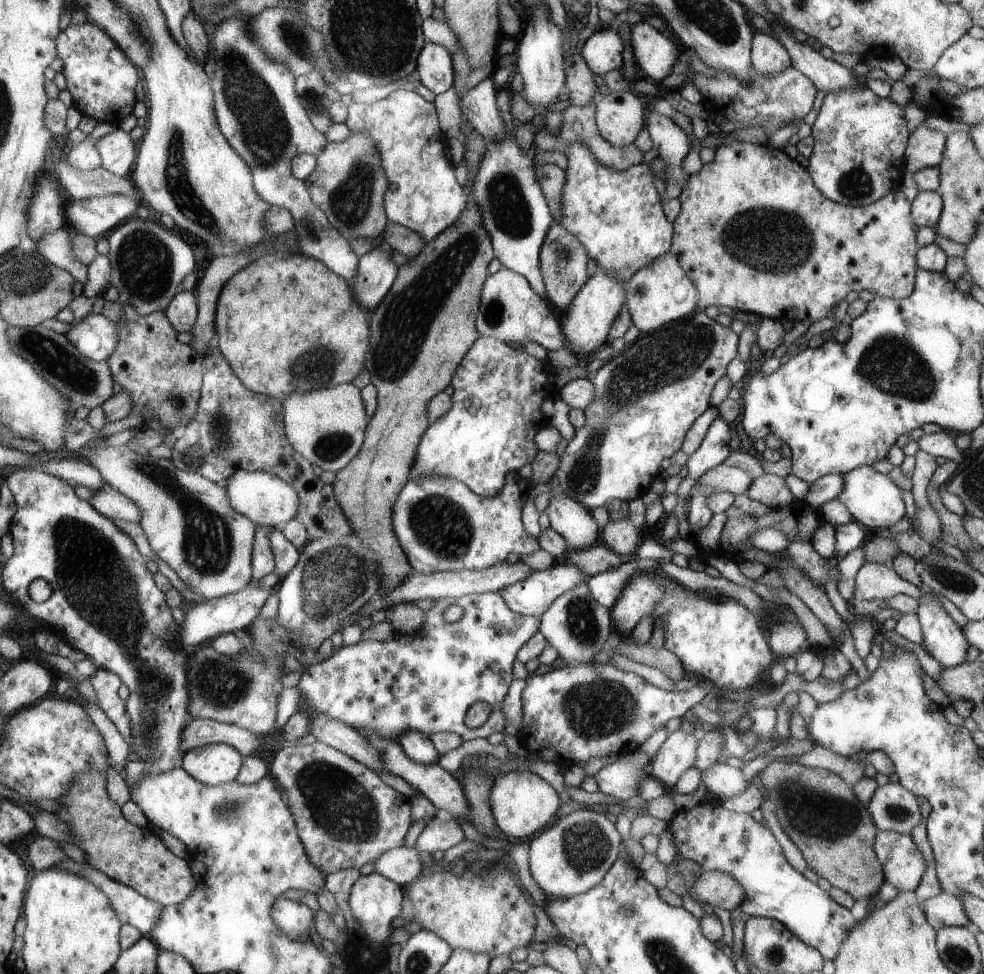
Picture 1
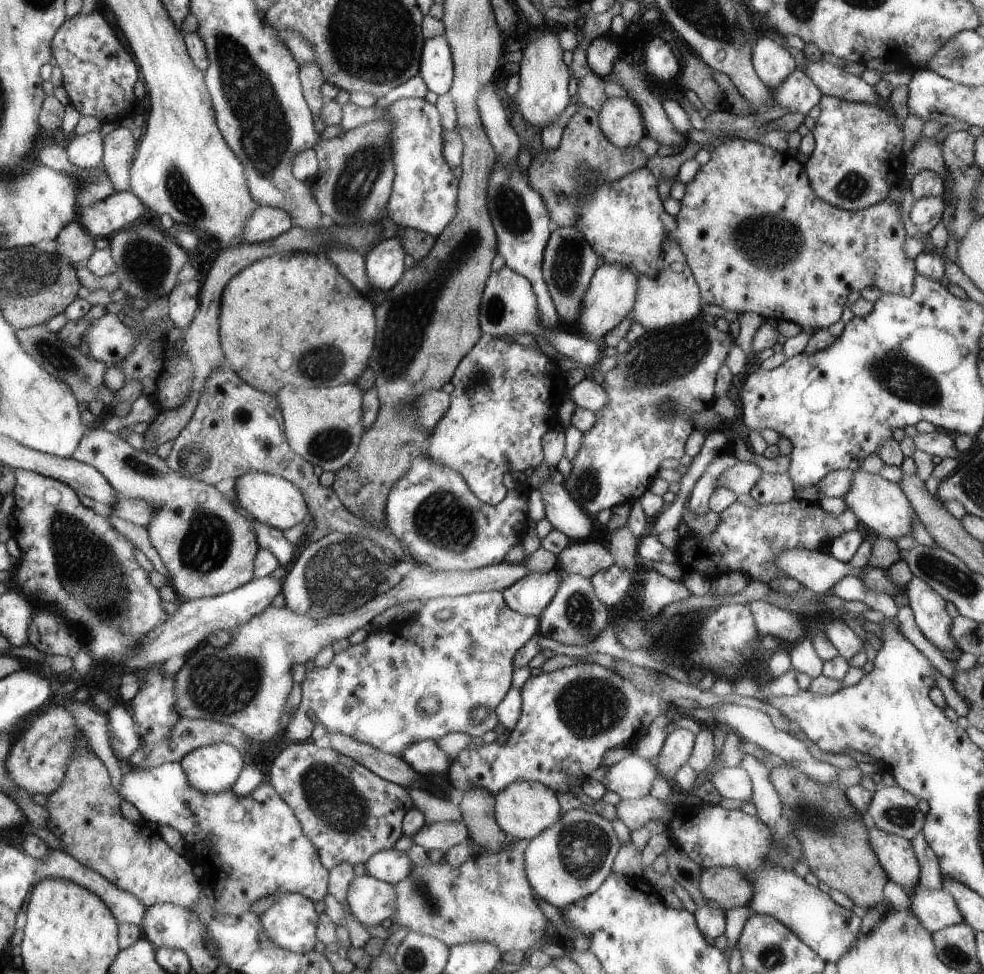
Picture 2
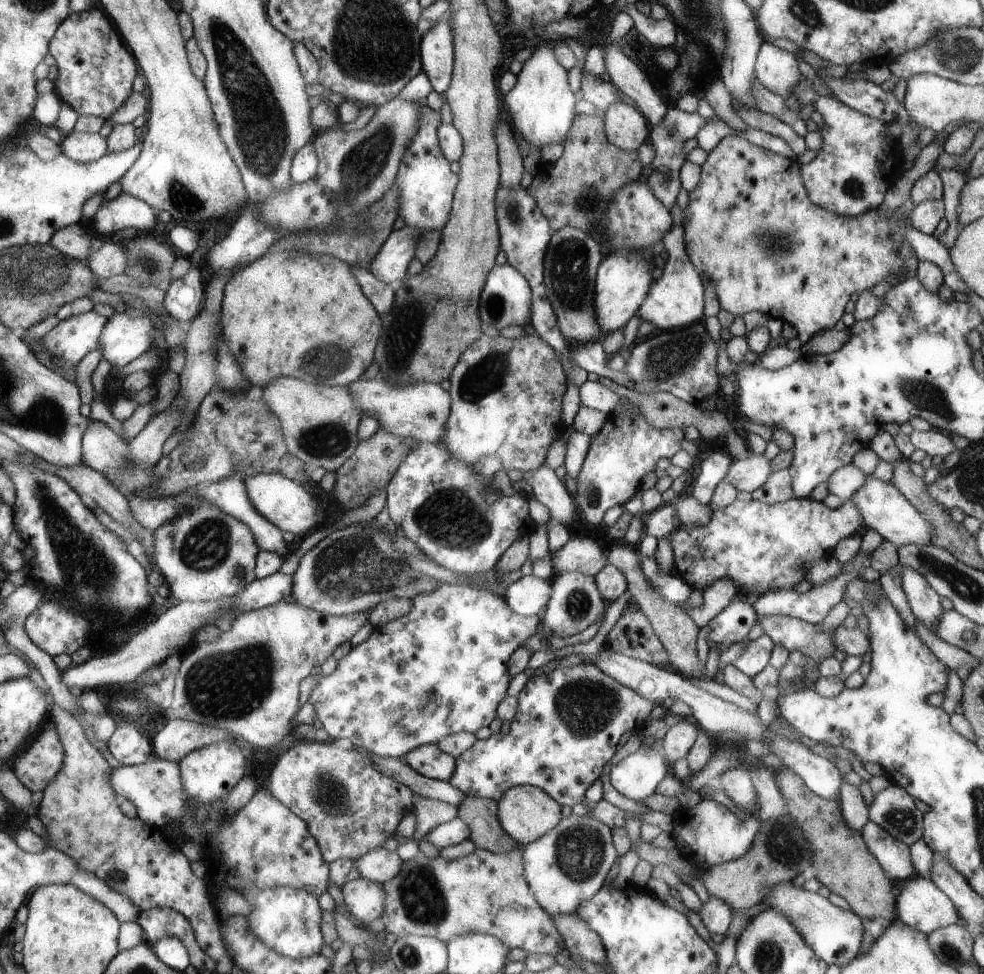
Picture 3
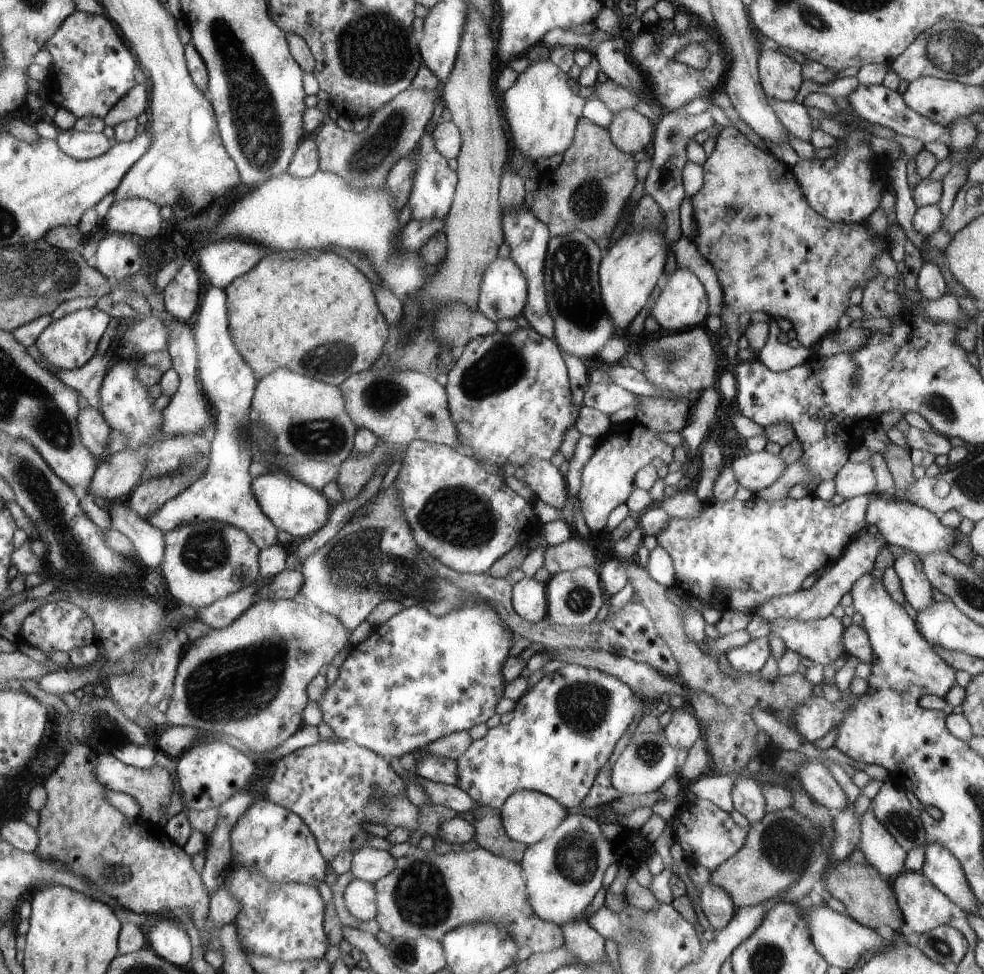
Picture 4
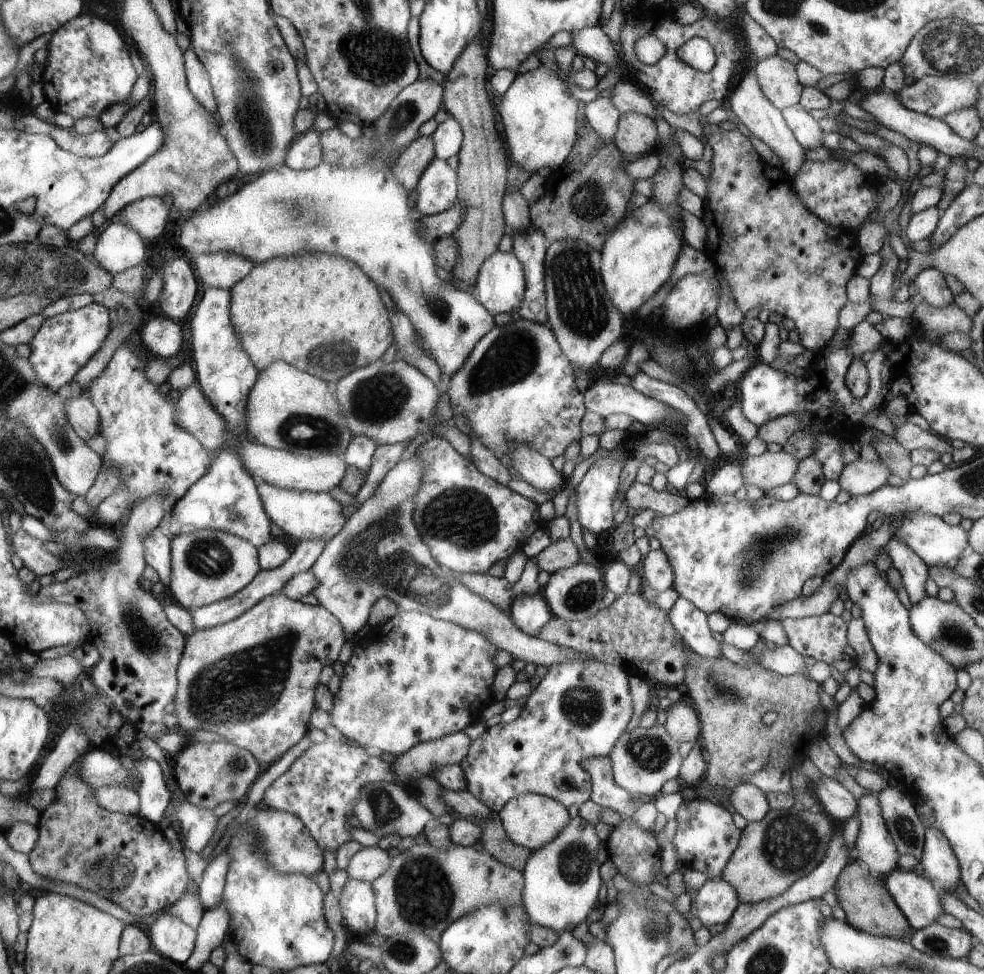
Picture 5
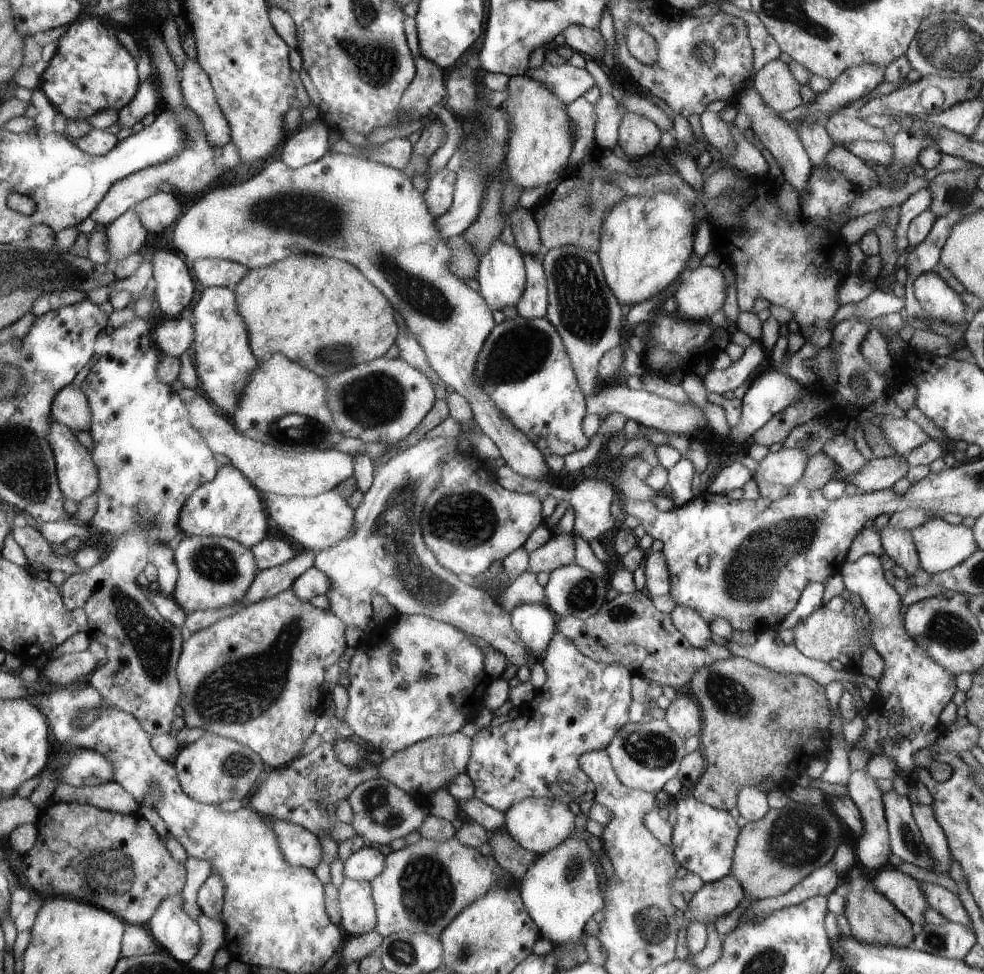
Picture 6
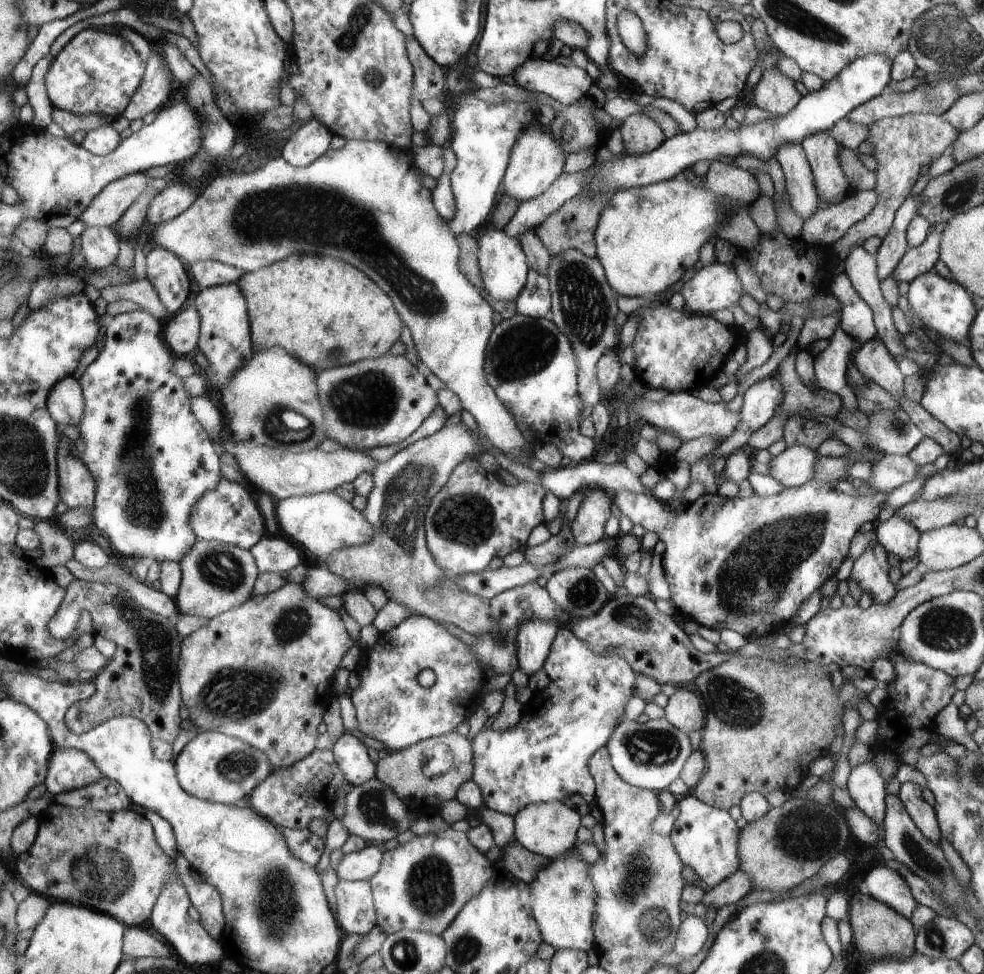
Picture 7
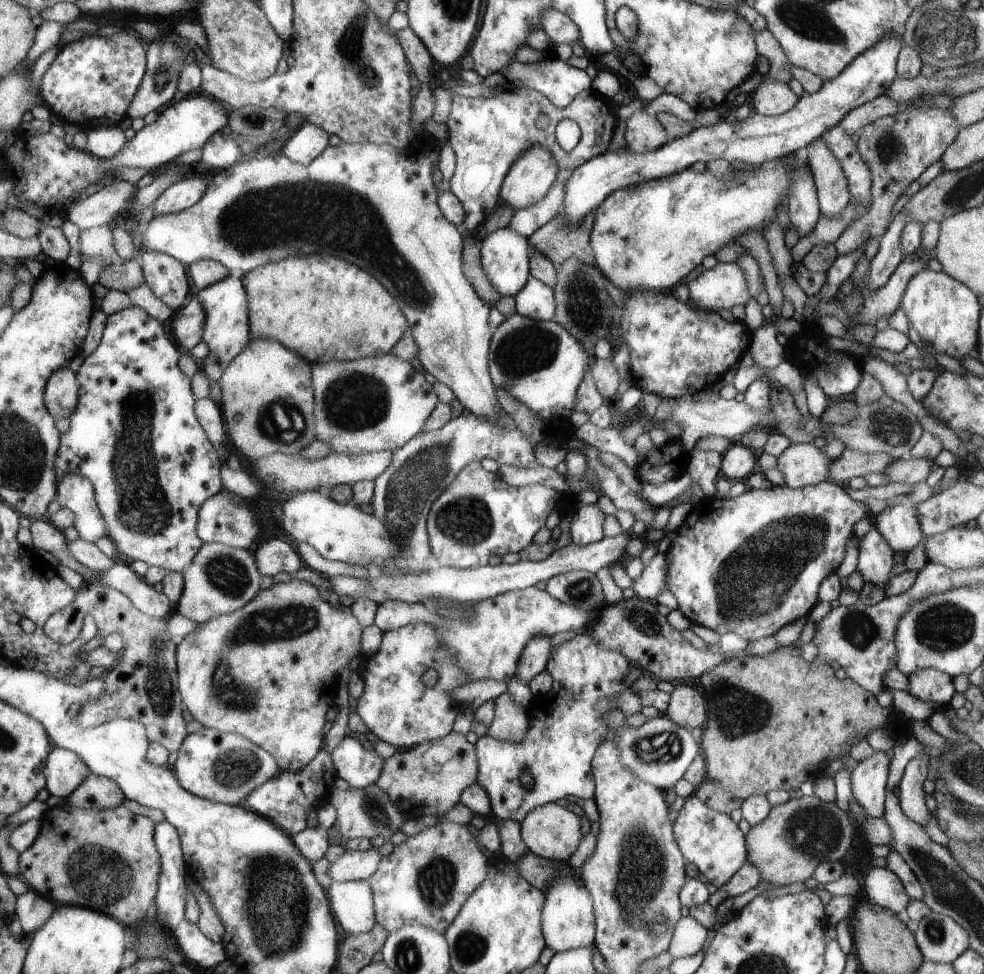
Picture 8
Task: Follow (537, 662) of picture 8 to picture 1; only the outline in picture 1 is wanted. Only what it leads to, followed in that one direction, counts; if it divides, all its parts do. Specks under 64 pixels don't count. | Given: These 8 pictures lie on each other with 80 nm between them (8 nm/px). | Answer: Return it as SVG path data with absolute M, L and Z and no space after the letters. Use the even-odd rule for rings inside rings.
M562 560L556 561L550 568L541 571L534 571L528 578L514 583L512 586L501 588L498 594L508 603L508 605L518 614L531 617L541 617L543 612L565 592L584 583L590 577L583 573L580 568L570 563L564 563Z

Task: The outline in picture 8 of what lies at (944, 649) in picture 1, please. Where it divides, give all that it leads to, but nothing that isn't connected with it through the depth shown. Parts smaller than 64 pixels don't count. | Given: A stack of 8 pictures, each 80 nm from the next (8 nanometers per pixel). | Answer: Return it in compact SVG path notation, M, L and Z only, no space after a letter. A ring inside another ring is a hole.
M894 502L884 513L873 519L875 529L897 554L908 554L920 544L925 534L919 527L914 502Z

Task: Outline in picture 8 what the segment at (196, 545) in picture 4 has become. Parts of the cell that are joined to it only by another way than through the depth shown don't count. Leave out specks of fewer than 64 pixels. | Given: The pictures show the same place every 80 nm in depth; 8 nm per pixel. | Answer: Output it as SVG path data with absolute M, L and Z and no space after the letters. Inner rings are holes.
M222 543L203 544L197 556L193 558L192 564L181 573L184 586L178 602L174 604L174 611L187 616L198 624L241 609L244 605L248 605L261 590L261 573L258 570L257 559L254 559L252 552Z

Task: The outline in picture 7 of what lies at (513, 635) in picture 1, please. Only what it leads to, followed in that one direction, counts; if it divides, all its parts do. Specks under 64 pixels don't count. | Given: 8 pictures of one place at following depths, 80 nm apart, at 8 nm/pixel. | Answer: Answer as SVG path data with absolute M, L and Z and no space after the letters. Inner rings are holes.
M410 615L398 626L379 632L376 643L362 649L354 672L360 682L357 689L350 691L356 710L357 734L382 742L386 752L399 751L432 737L454 733L457 726L481 704L487 679L477 656L467 644L451 634L442 623L422 615ZM425 668L430 668L436 675L434 685L429 688L418 683L418 674Z

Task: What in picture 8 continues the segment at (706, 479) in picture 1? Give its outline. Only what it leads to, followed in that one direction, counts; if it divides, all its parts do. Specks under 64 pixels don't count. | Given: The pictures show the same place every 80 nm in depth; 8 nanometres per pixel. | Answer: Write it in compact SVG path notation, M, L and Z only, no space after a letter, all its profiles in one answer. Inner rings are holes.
M794 443L777 457L776 468L782 472L786 486L797 489L830 480L831 459L816 445Z

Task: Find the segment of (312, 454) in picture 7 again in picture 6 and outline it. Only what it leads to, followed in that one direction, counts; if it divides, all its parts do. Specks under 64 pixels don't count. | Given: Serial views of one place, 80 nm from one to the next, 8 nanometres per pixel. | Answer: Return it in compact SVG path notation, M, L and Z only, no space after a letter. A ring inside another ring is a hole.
M194 391L195 397L186 403L192 424L204 436L206 444L218 454L230 458L230 462L253 482L258 490L287 497L313 497L335 488L349 476L353 476L353 458L342 451L299 452L279 449L248 438L235 429L231 420L218 414L214 404Z

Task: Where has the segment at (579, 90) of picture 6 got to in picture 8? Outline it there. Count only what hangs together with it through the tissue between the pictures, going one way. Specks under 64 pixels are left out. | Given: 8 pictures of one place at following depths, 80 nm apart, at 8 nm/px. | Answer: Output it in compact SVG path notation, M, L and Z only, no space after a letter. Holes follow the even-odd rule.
M557 58L534 63L516 61L510 66L505 66L505 69L502 69L501 72L508 79L508 82L515 87L526 87L538 91L546 95L546 98L549 98L550 102L553 102L554 106L558 108L568 106L579 92L588 90L592 86L592 78L585 70L572 67L566 61Z

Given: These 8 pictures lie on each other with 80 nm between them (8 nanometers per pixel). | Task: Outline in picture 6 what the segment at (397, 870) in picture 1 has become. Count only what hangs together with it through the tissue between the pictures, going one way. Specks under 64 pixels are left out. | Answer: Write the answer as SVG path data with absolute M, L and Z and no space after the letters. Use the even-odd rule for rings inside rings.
M366 844L343 862L344 876L346 879L372 883L385 870L384 859L384 853L377 846Z

